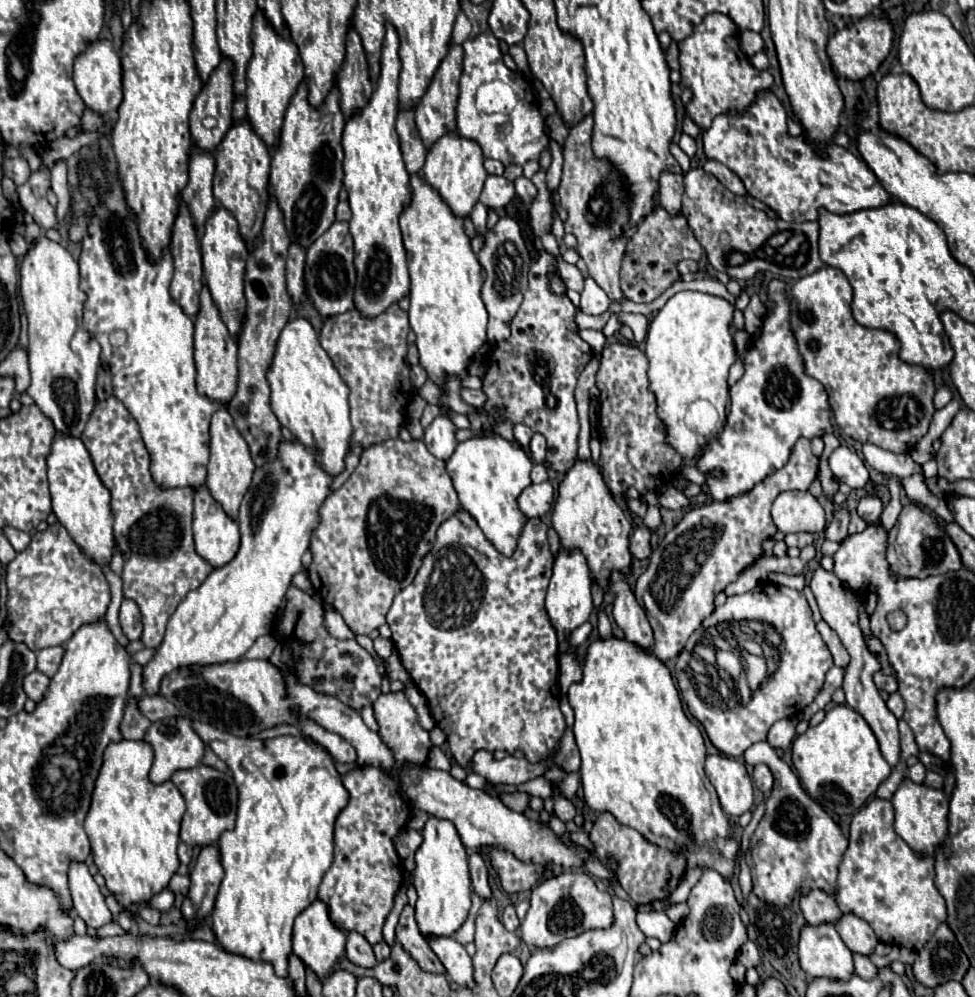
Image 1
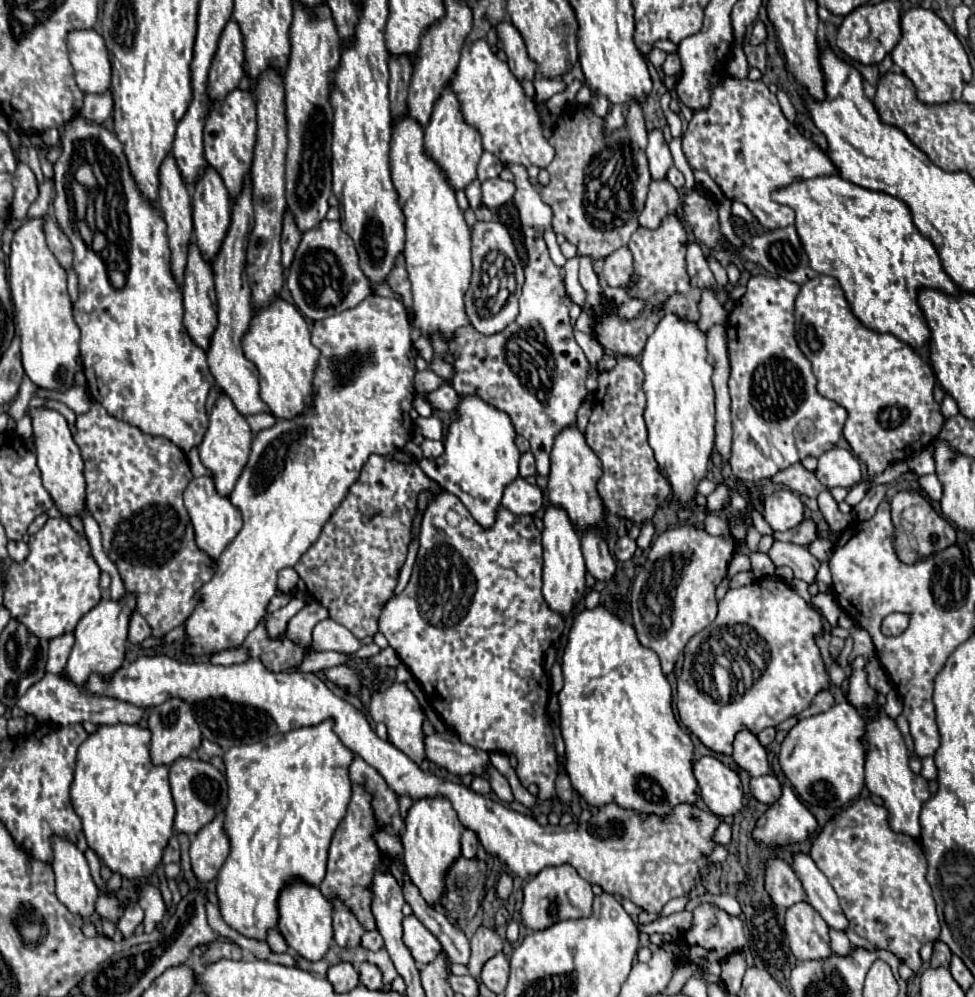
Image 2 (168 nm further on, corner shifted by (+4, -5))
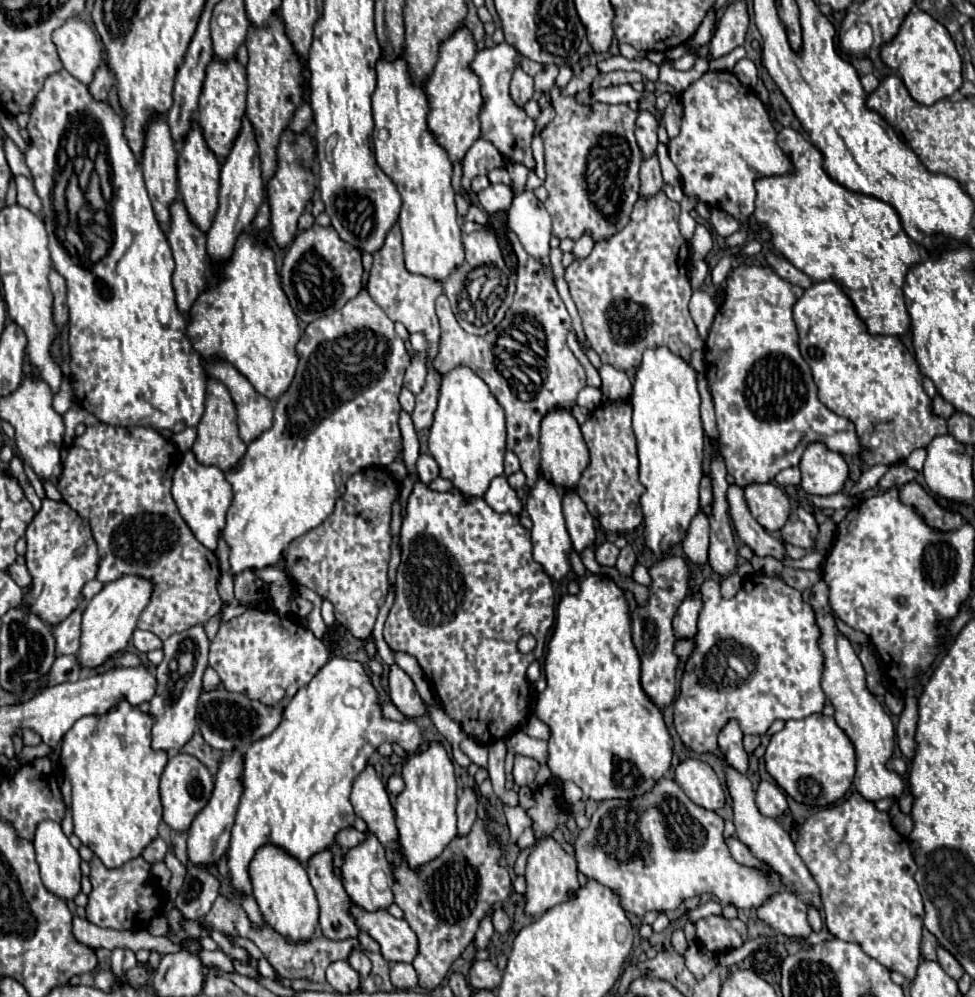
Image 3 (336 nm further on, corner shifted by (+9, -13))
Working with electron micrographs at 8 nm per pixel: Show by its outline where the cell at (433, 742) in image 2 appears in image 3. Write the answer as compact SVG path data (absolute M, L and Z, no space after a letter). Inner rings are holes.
M332 658L318 670L312 682L298 690L294 698L286 704L280 726L266 738L254 742L244 754L242 768L242 796L236 812L236 824L232 828L232 842L228 848L228 874L230 874L230 890L236 898L252 896L252 880L250 880L250 862L256 852L266 846L278 846L286 850L292 858L296 858L302 866L308 866L308 860L318 852L326 850L334 836L346 828L354 826L356 830L364 830L364 822L356 818L350 804L352 780L366 766L370 754L382 742L396 742L408 754L416 754L426 744L422 730L416 722L390 722L380 714L378 692L370 684L366 668L360 662L346 658Z

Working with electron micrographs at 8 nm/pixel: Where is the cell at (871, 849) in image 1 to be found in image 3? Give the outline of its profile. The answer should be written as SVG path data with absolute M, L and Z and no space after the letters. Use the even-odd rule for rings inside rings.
M854 792L848 800L828 810L816 812L804 822L796 840L796 852L800 854L800 858L820 886L826 916L824 922L828 930L840 940L858 944L868 956L878 960L890 972L900 972L904 978L914 980L920 964L924 904L918 892L918 884L914 880L918 866L912 858L908 840L894 830L888 812L876 810L872 802L864 800L858 792ZM840 844L850 846L850 856L846 860L840 860L836 856L836 848Z

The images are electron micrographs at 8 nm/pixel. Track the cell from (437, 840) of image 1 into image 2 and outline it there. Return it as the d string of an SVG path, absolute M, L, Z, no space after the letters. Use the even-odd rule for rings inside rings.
M445 796L435 798L419 798L411 804L405 816L405 832L401 836L403 842L403 862L413 884L421 890L423 898L431 906L439 906L439 898L445 892L443 878L447 868L461 856L461 830L457 812Z

